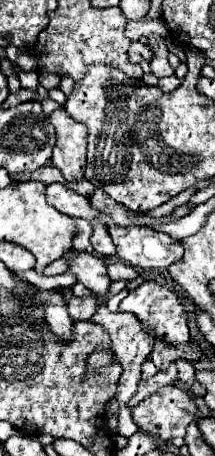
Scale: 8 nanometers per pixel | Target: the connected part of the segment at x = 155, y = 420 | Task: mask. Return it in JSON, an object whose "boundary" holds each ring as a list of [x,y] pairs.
{"boundary":[[[164,386],[146,396],[132,410],[132,418],[146,434],[158,436],[160,440],[172,440],[186,434],[186,428],[196,418],[196,412],[198,408],[190,400],[188,392],[176,386]]]}

